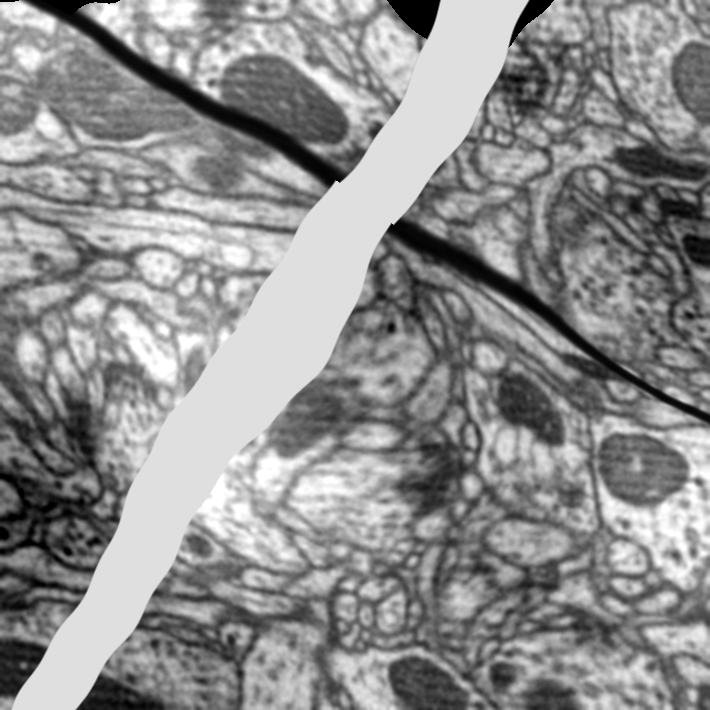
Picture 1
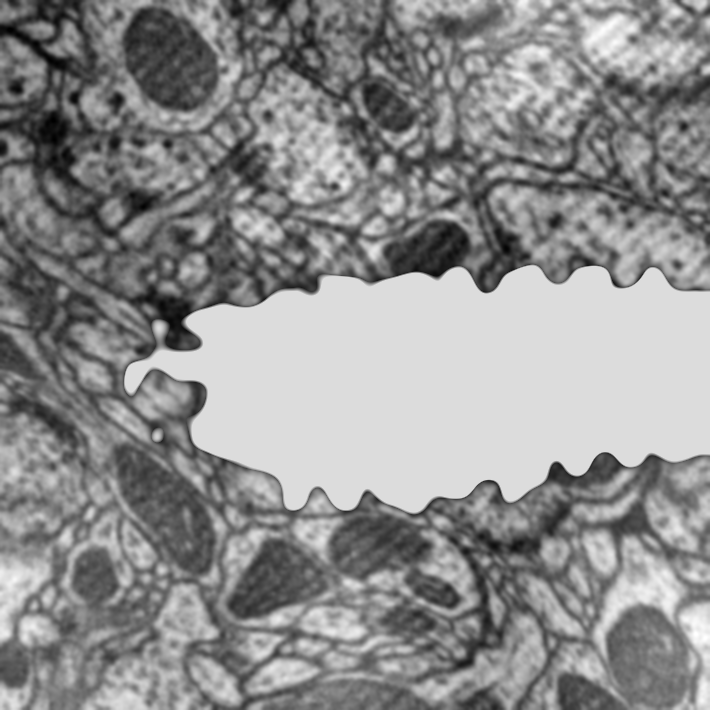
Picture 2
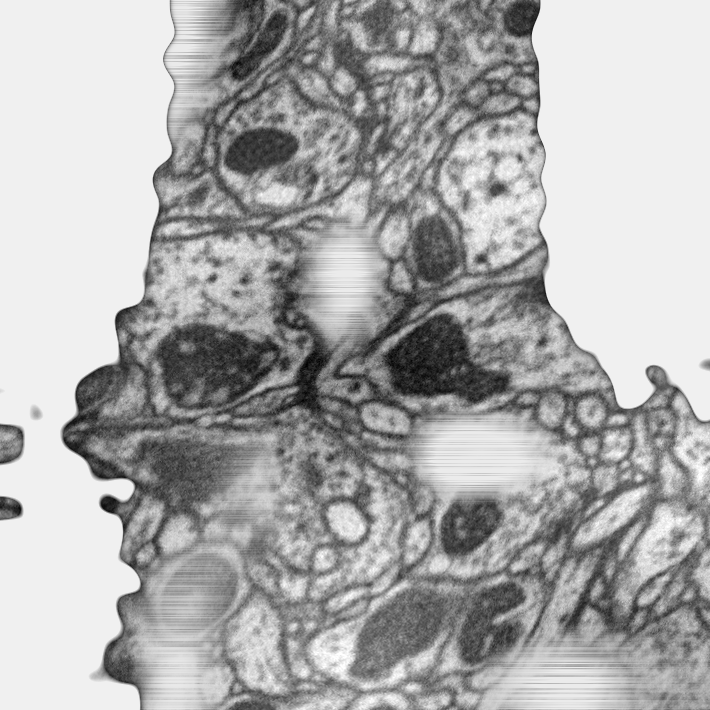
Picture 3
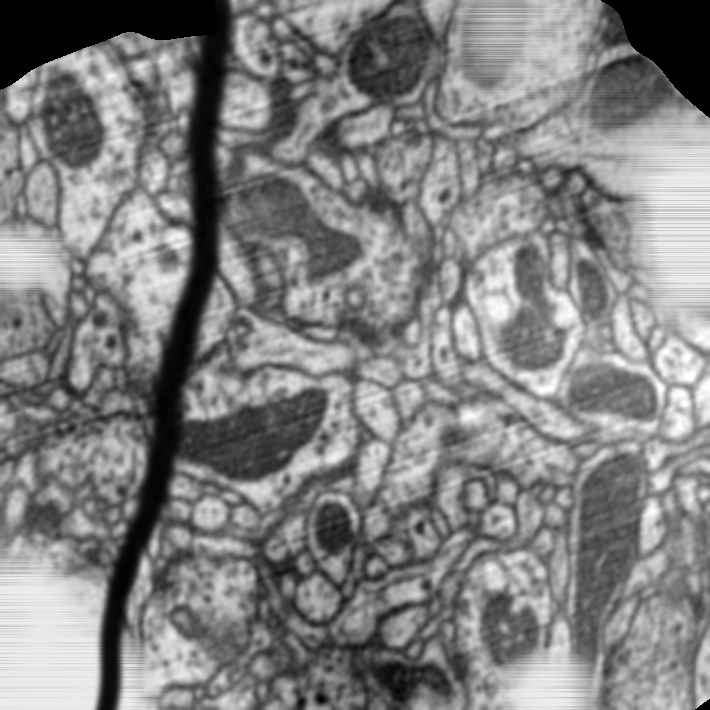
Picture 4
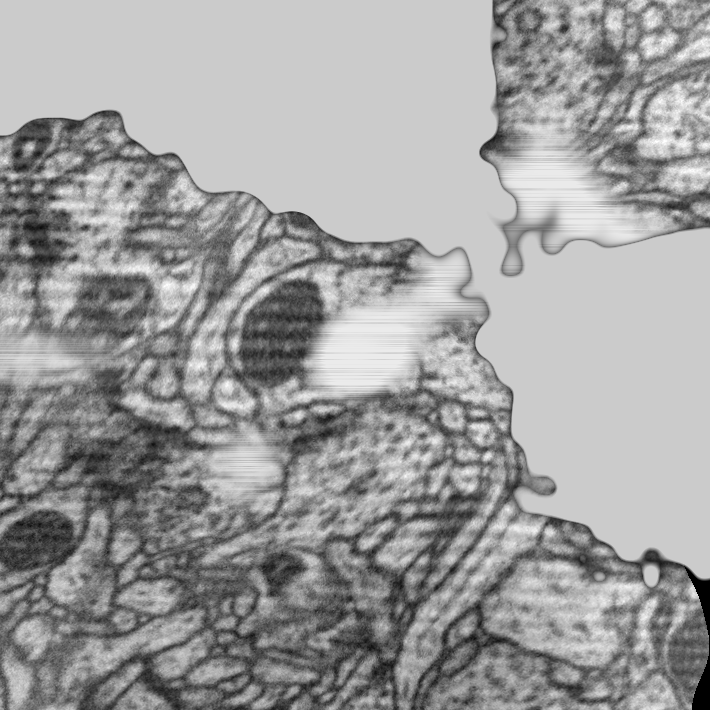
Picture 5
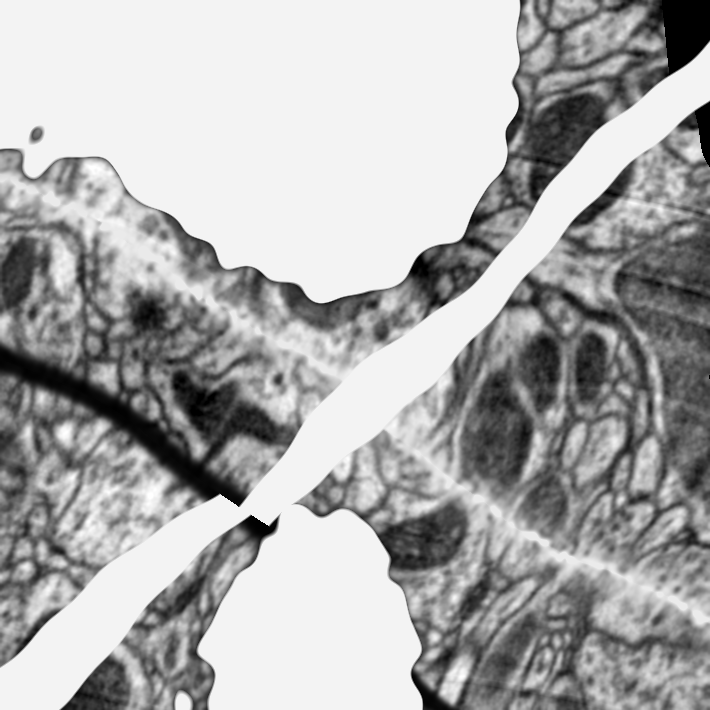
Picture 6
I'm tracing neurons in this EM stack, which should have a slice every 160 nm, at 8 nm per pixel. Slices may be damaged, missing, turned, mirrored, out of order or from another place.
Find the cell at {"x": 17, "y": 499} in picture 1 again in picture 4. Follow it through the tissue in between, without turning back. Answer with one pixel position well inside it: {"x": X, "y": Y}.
{"x": 708, "y": 393}

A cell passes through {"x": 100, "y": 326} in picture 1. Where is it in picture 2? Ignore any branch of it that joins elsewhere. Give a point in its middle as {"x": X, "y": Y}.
{"x": 414, "y": 621}

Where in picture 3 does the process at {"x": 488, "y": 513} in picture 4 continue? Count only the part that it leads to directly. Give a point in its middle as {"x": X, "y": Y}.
{"x": 615, "y": 446}

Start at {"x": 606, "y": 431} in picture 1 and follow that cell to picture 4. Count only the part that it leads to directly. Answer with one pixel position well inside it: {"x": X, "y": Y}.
{"x": 219, "y": 595}

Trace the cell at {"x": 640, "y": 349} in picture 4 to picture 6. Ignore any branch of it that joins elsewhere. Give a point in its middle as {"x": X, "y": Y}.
{"x": 607, "y": 438}

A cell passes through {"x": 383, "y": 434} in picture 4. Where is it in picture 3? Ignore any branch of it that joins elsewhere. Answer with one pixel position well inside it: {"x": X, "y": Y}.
{"x": 381, "y": 418}

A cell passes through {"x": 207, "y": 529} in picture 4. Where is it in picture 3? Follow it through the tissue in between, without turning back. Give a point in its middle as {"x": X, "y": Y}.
{"x": 392, "y": 238}

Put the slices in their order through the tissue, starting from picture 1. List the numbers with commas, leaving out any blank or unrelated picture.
1, 5, 3, 6, 2, 4

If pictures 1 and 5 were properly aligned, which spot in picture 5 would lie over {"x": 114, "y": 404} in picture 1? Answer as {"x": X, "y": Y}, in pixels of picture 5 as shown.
{"x": 254, "y": 645}

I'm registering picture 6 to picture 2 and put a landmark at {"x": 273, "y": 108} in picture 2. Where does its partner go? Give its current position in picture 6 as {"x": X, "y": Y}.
{"x": 96, "y": 537}

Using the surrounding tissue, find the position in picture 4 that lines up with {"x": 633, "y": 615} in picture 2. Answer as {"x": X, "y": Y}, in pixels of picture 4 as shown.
{"x": 371, "y": 90}

